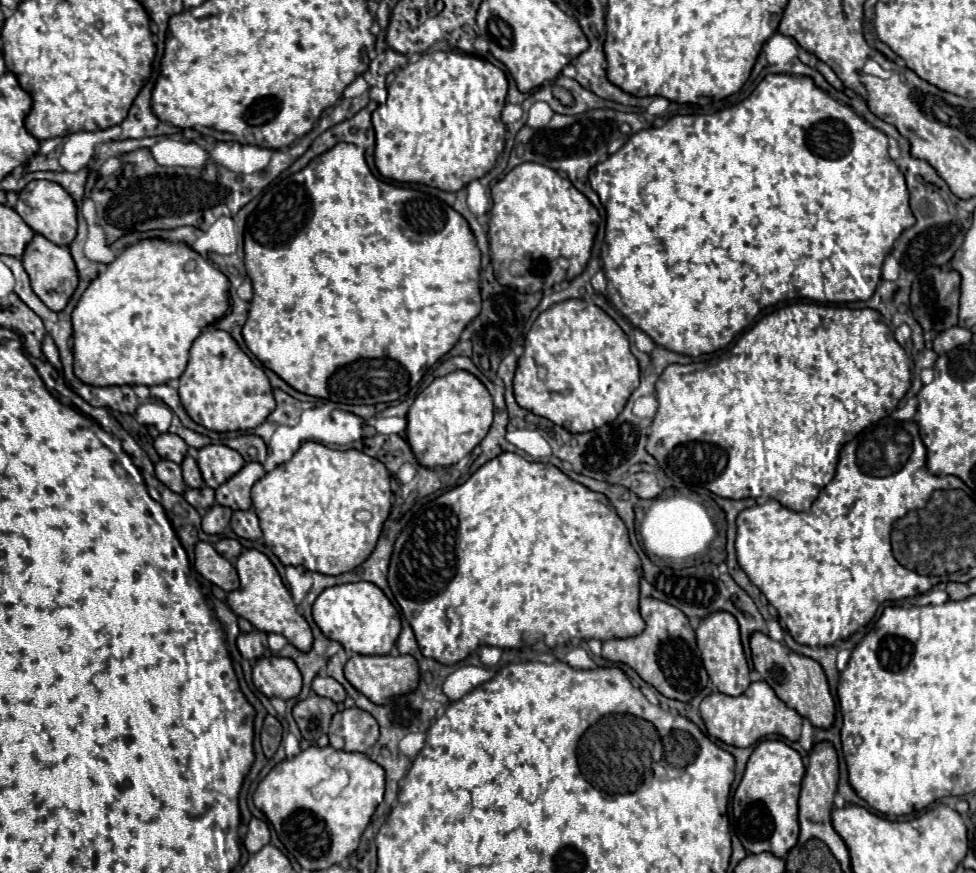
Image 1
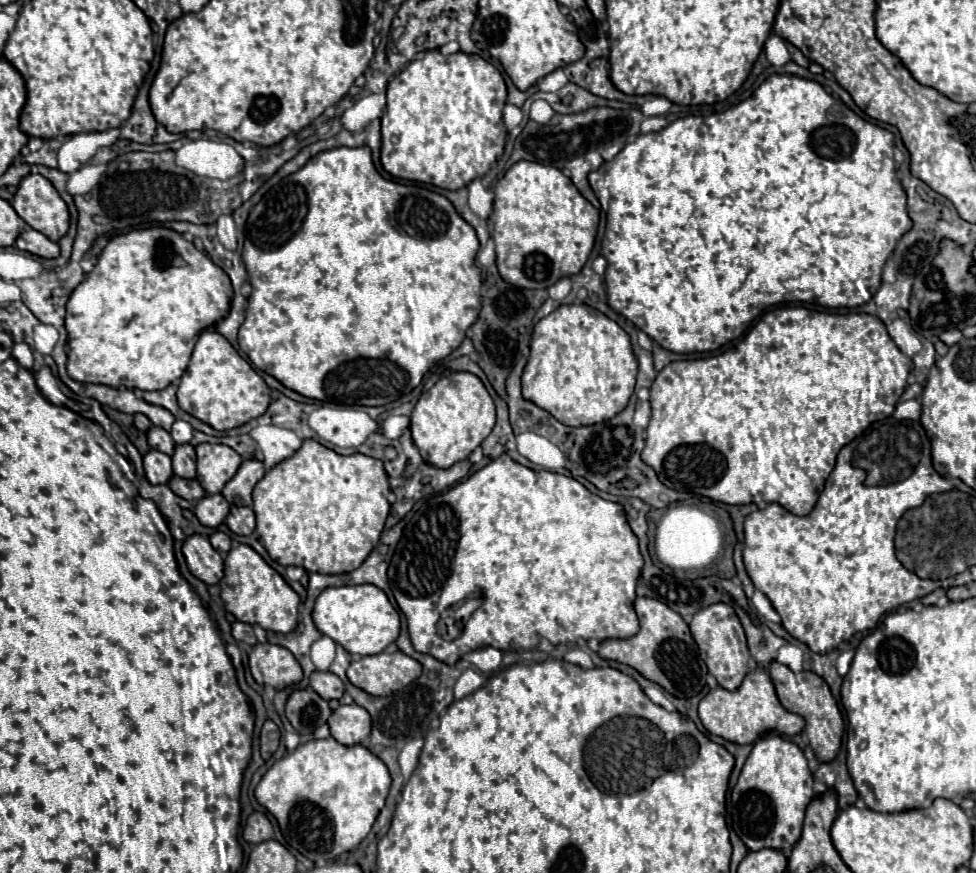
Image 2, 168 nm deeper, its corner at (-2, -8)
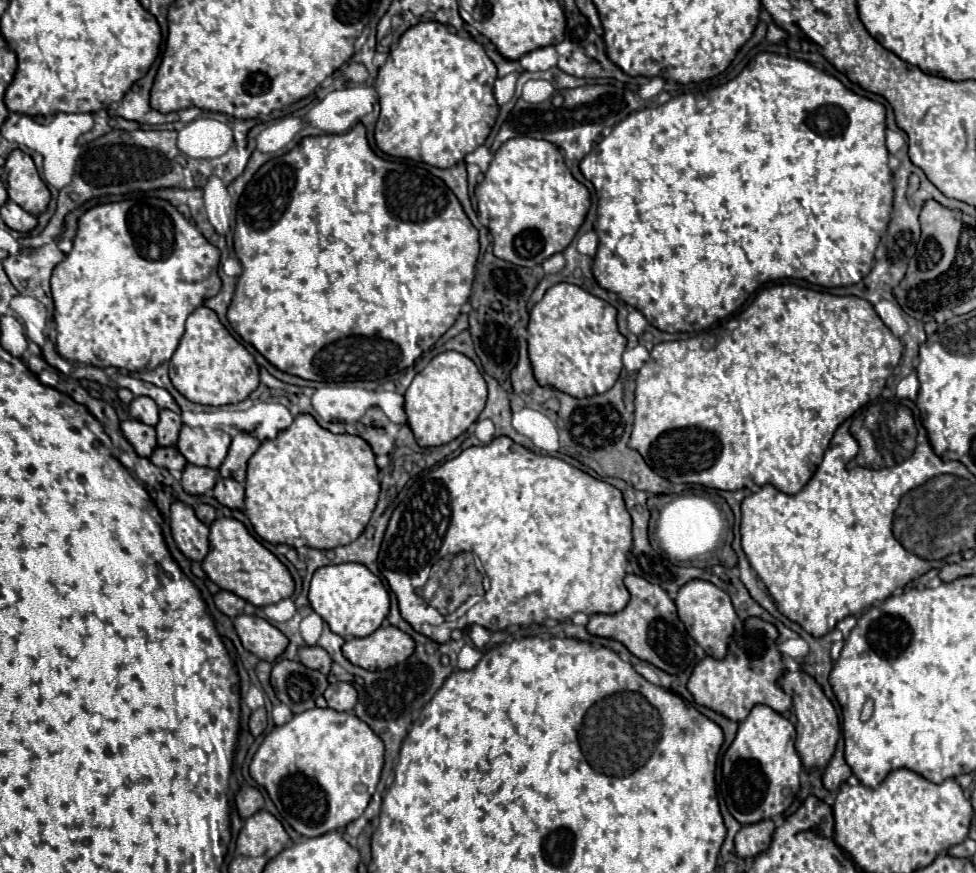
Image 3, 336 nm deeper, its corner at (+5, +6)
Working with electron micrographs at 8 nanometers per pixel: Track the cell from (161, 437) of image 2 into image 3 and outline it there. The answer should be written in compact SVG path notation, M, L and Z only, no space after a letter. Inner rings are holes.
M135 397L129 405L129 415L137 421L143 421L147 425L155 425L155 421L159 421L159 407L151 397Z

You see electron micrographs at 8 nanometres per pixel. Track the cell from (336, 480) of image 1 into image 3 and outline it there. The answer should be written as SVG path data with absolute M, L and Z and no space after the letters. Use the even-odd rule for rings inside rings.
M297 415L291 427L283 429L275 439L263 441L251 455L245 480L245 515L255 533L269 543L333 549L355 541L365 529L379 497L379 469L367 441L357 435L335 435L323 429L313 415Z

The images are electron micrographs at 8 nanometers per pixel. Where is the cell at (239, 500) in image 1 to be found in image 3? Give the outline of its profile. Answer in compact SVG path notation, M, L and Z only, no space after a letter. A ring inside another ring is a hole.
M237 433L233 437L233 443L229 447L229 453L227 453L223 465L219 467L221 477L233 477L239 483L243 483L247 461L257 451L259 445L261 445L261 441L257 437L253 437L249 433Z

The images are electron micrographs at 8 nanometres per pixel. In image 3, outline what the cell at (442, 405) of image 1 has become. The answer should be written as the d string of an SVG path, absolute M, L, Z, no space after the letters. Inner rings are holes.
M445 351L431 359L431 363L415 375L413 383L405 391L407 423L415 435L419 447L445 445L465 433L471 423L477 421L487 401L487 385L477 365L463 353Z

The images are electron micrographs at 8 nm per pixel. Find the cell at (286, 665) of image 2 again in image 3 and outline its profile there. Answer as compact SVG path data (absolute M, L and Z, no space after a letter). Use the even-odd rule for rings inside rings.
M237 615L233 627L243 647L263 661L275 661L287 647L287 637L259 615Z

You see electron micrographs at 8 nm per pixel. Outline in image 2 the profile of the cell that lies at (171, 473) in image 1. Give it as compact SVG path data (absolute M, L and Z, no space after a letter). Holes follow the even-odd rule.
M150 451L144 457L144 471L152 485L168 485L172 479L172 459L160 451Z

